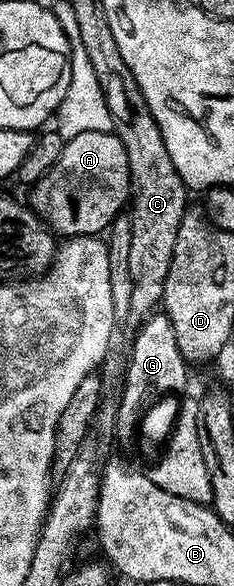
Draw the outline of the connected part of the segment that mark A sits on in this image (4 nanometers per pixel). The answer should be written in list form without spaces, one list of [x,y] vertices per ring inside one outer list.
[[[86,130],[86,134],[78,134],[64,141],[62,154],[58,154],[58,162],[50,166],[46,175],[31,185],[32,200],[30,207],[45,225],[57,237],[94,236],[108,230],[117,215],[125,211],[132,194],[130,182],[130,162],[126,162],[126,146],[116,137],[116,133],[102,130]]]

